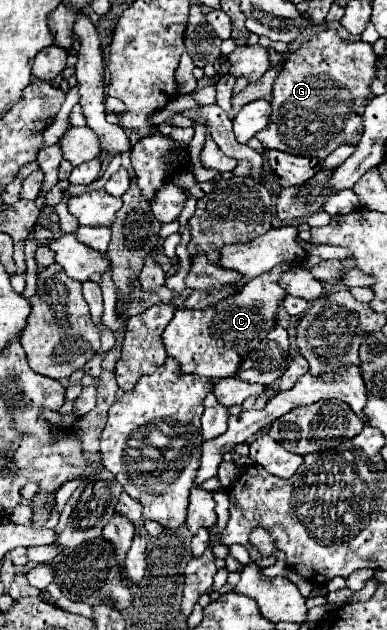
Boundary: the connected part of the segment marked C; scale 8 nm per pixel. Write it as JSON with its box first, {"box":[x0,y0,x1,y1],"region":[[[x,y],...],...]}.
{"box":[163,264,293,378],"region":[[[293,264],[275,266],[273,270],[249,280],[249,284],[217,302],[213,308],[179,308],[163,332],[167,354],[179,360],[181,370],[187,374],[209,378],[235,376],[237,364],[241,364],[241,360],[245,360],[245,356],[277,326],[277,308],[287,296],[279,286],[279,278],[289,268],[293,268]]]}

